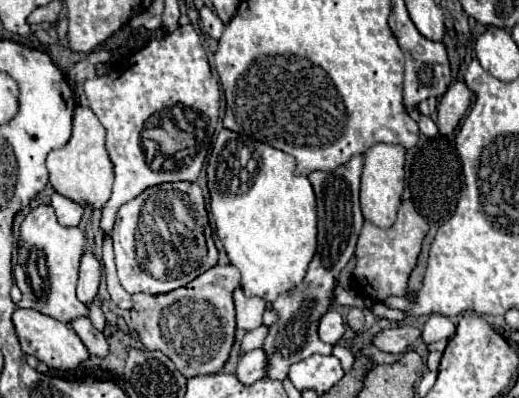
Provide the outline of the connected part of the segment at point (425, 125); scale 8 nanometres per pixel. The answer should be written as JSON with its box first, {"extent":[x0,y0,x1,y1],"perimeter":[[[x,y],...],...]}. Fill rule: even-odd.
{"extent":[418,116,438,138],"perimeter":[[[422,116],[420,122],[418,122],[418,128],[420,128],[420,132],[422,132],[424,136],[428,136],[428,138],[432,138],[432,136],[438,134],[438,128],[436,128],[436,124],[432,122],[430,116]]]}

